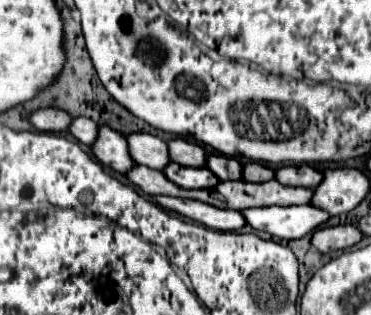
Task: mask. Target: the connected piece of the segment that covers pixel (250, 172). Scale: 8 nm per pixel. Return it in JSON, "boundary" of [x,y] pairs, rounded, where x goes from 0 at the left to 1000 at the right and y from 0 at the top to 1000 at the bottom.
{"boundary":[[[671,514],[655,527],[655,571],[666,578],[720,578],[741,565],[741,540],[709,527],[709,521],[693,521],[693,514]]]}

